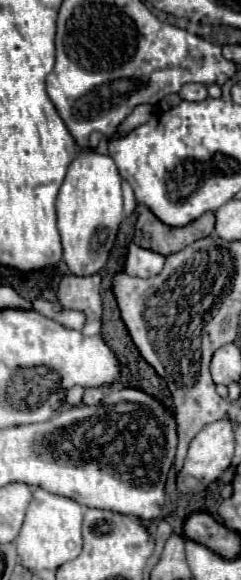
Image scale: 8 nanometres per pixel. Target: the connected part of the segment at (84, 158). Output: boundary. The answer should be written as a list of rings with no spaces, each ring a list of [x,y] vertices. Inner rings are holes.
[[[81,151],[59,189],[57,201],[57,229],[63,243],[63,261],[73,275],[91,277],[99,273],[113,247],[119,223],[123,219],[123,195],[121,195],[121,175],[109,155]]]

